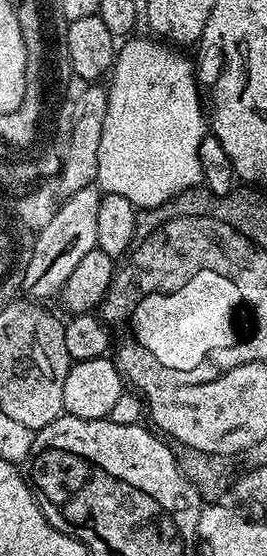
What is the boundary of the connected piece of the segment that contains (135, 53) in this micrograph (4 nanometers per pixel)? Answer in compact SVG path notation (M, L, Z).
M128 38L119 45L115 61L112 65L110 79L107 81L108 105L106 106L106 120L102 122L102 143L98 145L98 170L96 171L95 183L101 193L122 194L138 210L157 208L160 204L165 204L179 192L185 192L187 188L195 188L202 181L202 166L198 162L198 146L202 138L206 135L206 112L200 109L200 92L198 87L198 76L194 71L194 64L183 56L183 51L169 46L156 38L150 40L136 40Z

